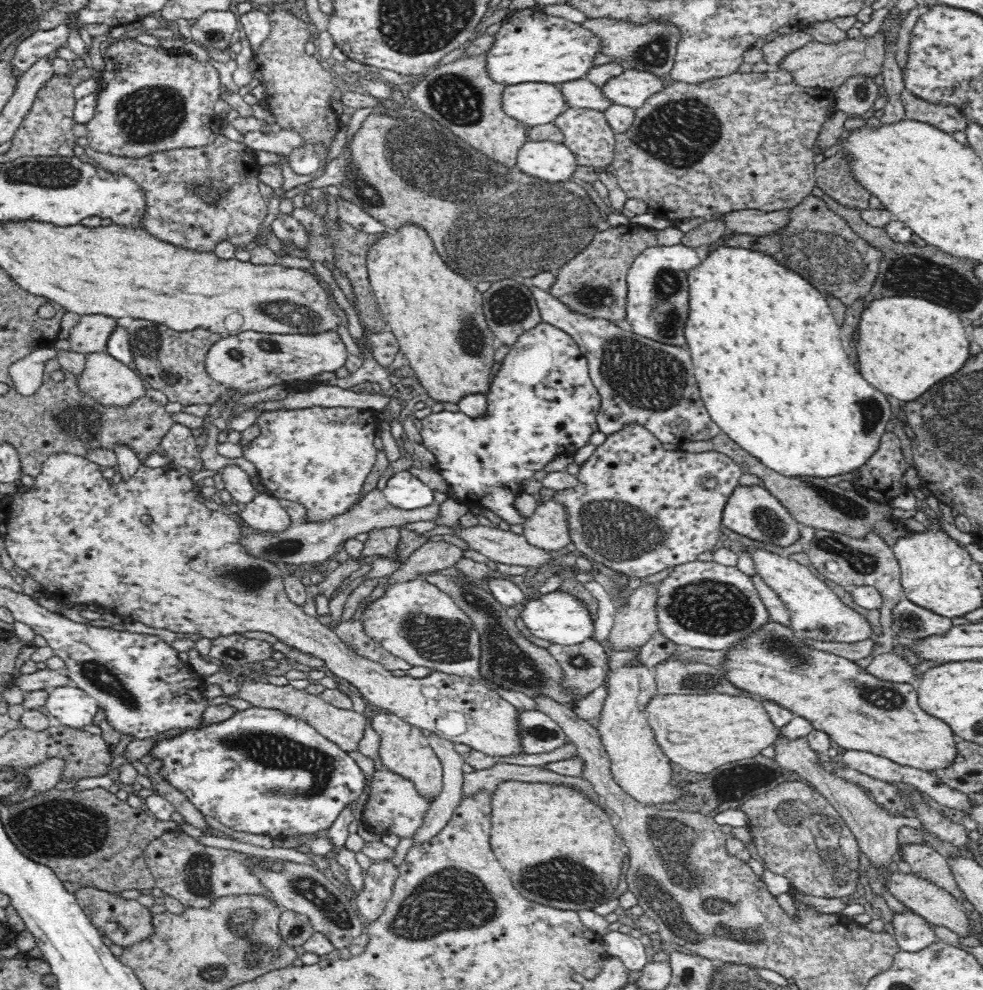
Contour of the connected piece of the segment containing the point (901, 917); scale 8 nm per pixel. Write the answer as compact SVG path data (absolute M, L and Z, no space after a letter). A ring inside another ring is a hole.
M907 907L891 914L891 925L899 948L905 952L919 952L939 940L932 925Z

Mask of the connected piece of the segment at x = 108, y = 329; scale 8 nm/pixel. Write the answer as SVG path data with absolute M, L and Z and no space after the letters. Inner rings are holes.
M84 315L72 328L68 343L70 350L82 354L106 352L106 344L117 326L117 319L104 315Z

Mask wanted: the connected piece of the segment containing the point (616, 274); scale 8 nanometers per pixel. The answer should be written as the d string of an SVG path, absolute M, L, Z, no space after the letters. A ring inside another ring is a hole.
M636 224L608 228L597 232L588 246L560 269L556 270L555 283L549 293L568 308L592 318L604 318L612 322L625 320L628 285L626 276L632 262L648 247L656 245L656 231Z

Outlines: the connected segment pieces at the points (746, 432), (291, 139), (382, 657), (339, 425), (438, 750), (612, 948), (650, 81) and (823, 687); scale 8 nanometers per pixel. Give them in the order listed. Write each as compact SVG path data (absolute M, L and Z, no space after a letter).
M724 242L718 244L713 252L702 260L700 265L692 268L688 274L688 300L690 312L684 328L686 346L690 353L694 376L701 392L701 399L711 416L711 419L725 432L736 444L744 448L771 470L786 476L840 476L854 472L861 468L871 454L876 452L882 435L886 432L886 425L891 418L890 402L888 398L870 386L858 368L852 364L850 356L846 354L842 340L840 340L840 326L832 316L832 310L826 303L826 296L813 284L810 284L802 275L788 269L778 260L762 251L749 250L748 248L734 248L726 246Z
M280 128L278 132L247 132L244 135L246 146L256 150L273 152L281 158L288 158L295 148L303 147L307 144L302 135L293 128Z
M345 621L338 623L332 629L346 644L349 644L351 648L355 648L359 655L382 664L385 670L408 671L411 668L408 662L390 654L390 652L378 645L374 639L370 639L370 637L362 631L362 621Z
M313 406L303 409L280 409L262 411L252 424L258 425L259 435L242 448L242 457L258 469L259 484L277 498L284 498L304 505L304 523L321 523L340 516L362 498L364 483L375 466L378 451L374 447L374 436L378 434L380 411L373 408L340 406L328 408Z
M433 733L427 738L430 747L443 766L443 787L424 818L424 826L418 829L413 836L416 843L430 840L432 836L436 836L444 829L463 799L462 764L465 762L462 756L454 750L454 744L451 741L442 739Z
M609 931L603 935L602 942L608 957L617 957L629 971L641 971L647 963L646 948L628 933Z
M626 68L620 76L610 76L600 90L610 104L637 109L644 106L646 100L661 91L662 87L662 80L654 73Z
M768 621L768 624L765 624L762 628L759 628L756 632L754 632L754 634L746 637L740 644L730 648L729 653L727 654L727 661L722 665L718 665L718 667L726 670L730 683L732 683L732 685L736 685L738 689L750 692L750 695L758 694L758 696L762 696L764 700L772 701L792 711L792 714L802 716L804 719L812 723L813 728L816 728L818 731L824 731L826 735L830 736L830 739L832 739L833 742L838 743L840 747L846 750L868 752L870 754L874 754L875 756L887 758L888 760L902 766L930 772L948 768L958 756L958 738L956 738L956 735L954 735L954 732L948 728L948 724L944 724L942 720L939 720L934 716L930 716L929 713L922 710L917 700L917 691L910 684L894 684L892 682L885 682L884 680L877 680L874 676L872 676L872 674L868 673L867 670L861 670L858 668L854 661L830 654L828 652L810 649L810 647L802 641L801 637L795 635L792 628L780 625L778 621Z

